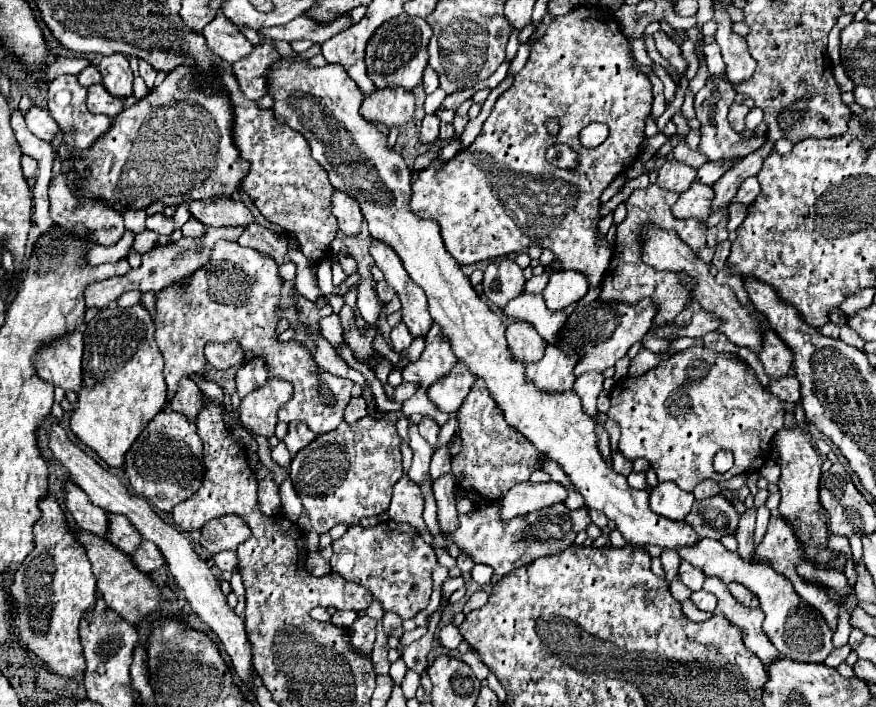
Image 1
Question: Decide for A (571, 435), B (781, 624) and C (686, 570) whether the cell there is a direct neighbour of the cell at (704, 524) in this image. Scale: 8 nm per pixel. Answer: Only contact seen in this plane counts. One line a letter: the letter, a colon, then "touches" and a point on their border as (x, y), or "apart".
A: touches (693, 529)
B: touches (710, 538)
C: apart

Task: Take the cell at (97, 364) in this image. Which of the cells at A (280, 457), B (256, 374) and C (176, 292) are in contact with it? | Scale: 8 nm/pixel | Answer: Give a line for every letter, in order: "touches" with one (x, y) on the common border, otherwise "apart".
A: apart
B: apart
C: touches (162, 359)

